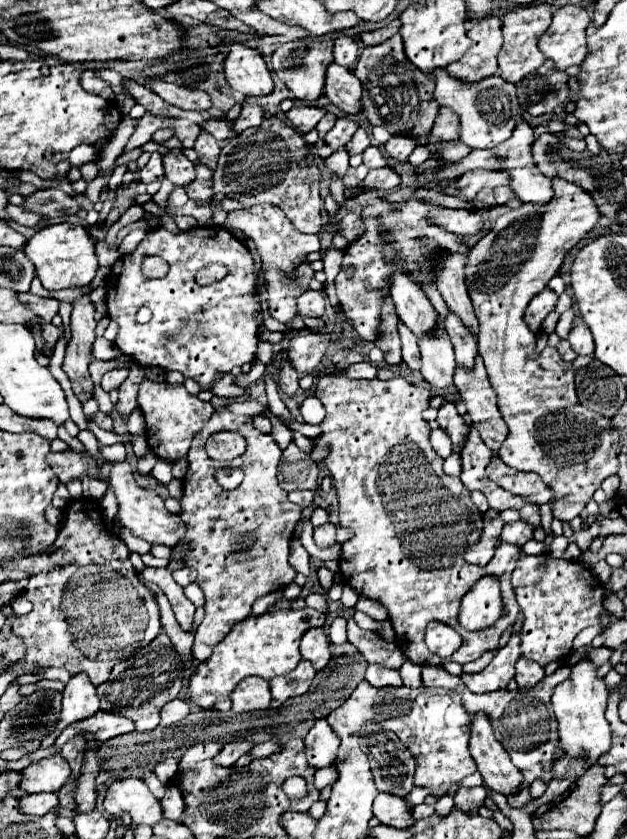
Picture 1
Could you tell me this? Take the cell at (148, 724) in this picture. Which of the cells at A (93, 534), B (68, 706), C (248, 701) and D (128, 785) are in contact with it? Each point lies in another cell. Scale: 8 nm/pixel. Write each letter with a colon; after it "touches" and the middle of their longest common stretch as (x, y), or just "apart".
A: touches (135, 652)
B: touches (98, 698)
C: apart
D: apart

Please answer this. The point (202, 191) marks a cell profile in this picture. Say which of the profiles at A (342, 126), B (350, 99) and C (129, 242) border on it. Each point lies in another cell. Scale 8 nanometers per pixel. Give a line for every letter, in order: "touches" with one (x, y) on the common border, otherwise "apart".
A: apart
B: apart
C: apart

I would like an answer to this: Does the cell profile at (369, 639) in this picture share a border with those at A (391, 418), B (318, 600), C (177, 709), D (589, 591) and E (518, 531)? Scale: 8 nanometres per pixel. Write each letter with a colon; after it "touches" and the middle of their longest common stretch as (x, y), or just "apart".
A: touches (400, 649)
B: apart
C: apart
D: apart
E: apart

